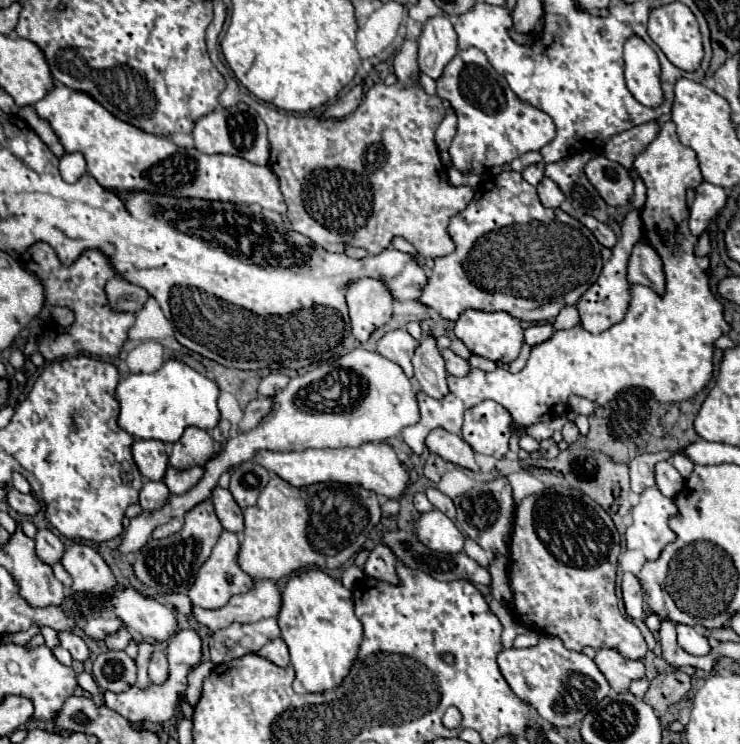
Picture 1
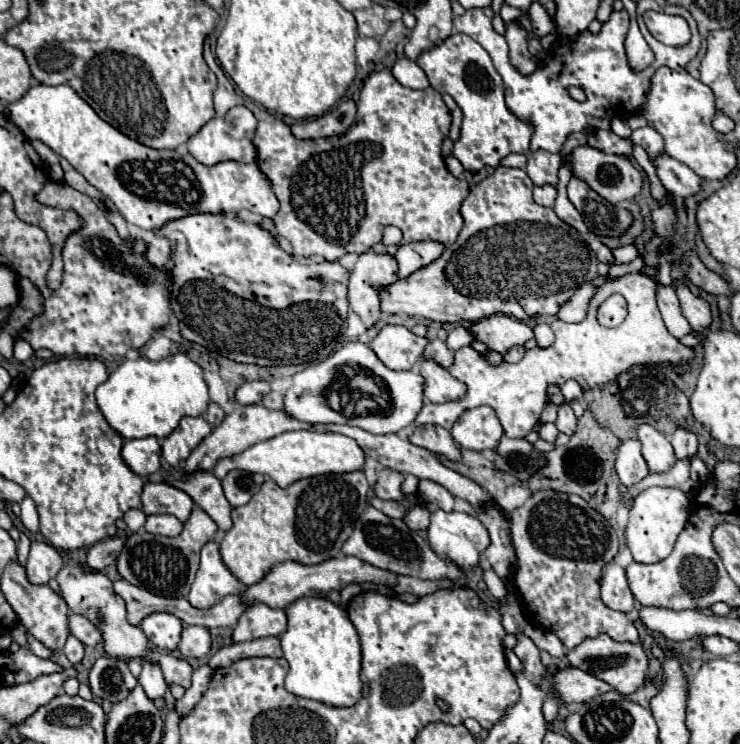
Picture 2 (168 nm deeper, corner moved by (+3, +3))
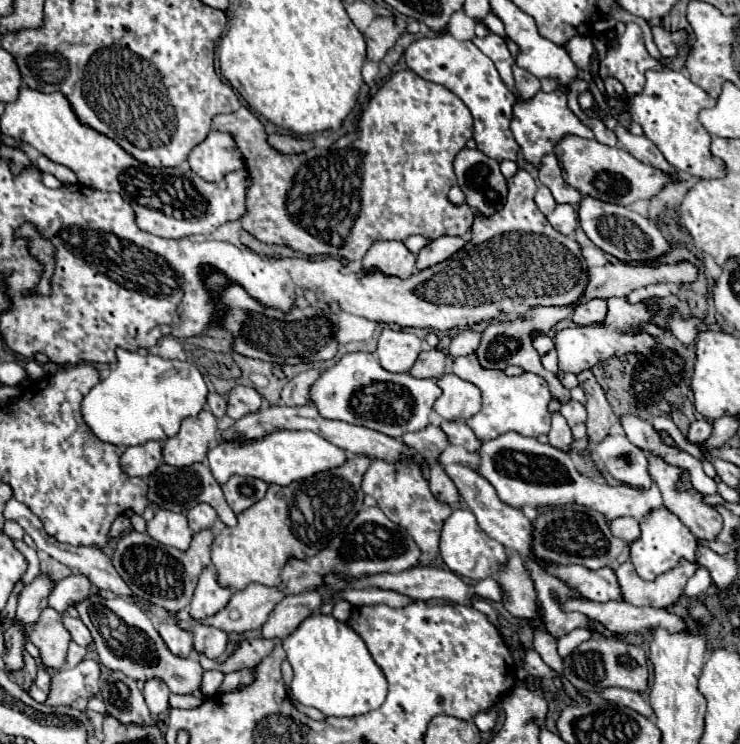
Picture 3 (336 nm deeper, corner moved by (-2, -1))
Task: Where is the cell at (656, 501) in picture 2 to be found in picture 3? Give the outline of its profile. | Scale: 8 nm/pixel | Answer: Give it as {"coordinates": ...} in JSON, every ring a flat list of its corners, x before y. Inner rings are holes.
{"coordinates":[[655,509,641,521,641,537,631,543,631,563,635,565,635,571,641,579,653,581,655,577,671,571,675,565,679,565,681,559,695,561,695,549,697,541,693,533,667,509]]}

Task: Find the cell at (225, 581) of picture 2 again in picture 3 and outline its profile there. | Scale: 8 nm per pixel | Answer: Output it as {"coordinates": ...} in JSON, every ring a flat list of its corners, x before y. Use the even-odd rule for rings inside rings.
{"coordinates":[[205,567,199,577,199,583,195,587,195,595,193,595,189,613,195,621,201,621,203,617,211,617,227,605,229,597,231,597,231,591,217,585,213,567]]}

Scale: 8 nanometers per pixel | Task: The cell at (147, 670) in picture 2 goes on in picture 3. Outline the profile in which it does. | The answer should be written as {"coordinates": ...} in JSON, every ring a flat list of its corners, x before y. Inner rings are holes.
{"coordinates":[[151,679,145,683,145,689,143,689,143,697,145,697,145,703,149,707,149,711,153,715,159,715,159,713,165,713,169,709,169,699,171,691,167,689,167,685,159,679]]}

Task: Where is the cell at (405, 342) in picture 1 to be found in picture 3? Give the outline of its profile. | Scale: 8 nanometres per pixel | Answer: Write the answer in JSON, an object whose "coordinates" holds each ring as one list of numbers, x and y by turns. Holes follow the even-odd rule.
{"coordinates":[[383,327,377,343,377,357,383,369,391,373,409,371,421,353,421,341,417,335,407,331,393,331]]}

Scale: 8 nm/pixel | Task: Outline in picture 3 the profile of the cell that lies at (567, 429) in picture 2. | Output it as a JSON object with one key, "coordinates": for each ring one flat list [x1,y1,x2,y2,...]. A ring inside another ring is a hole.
{"coordinates":[[567,401,563,403,561,407,561,415,567,419,569,427,575,427,577,423,583,423,587,419,587,411,585,411,585,405,579,403,579,401]]}

